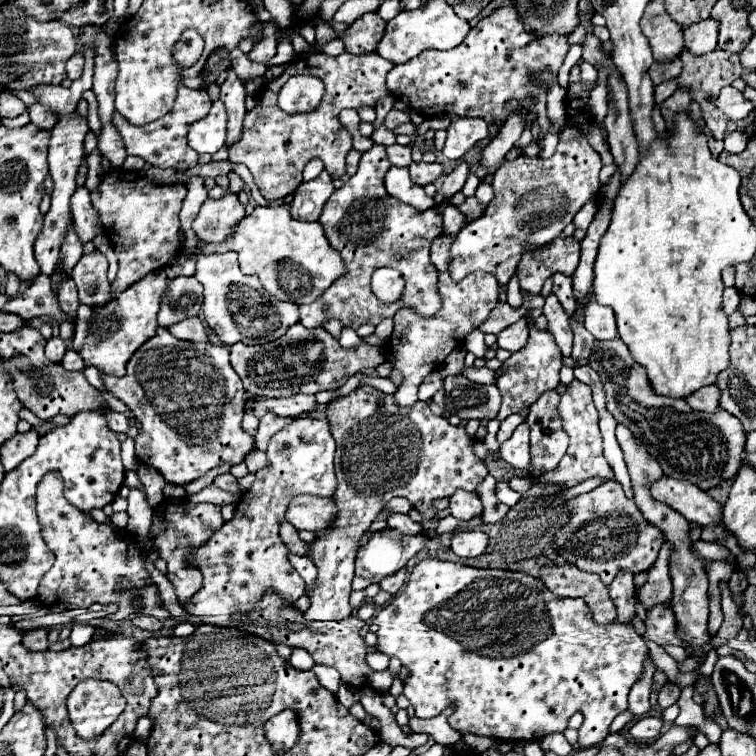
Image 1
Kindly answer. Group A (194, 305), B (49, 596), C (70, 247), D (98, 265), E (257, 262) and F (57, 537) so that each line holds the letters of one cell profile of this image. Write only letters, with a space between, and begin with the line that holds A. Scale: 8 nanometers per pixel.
A
B F
C
D
E

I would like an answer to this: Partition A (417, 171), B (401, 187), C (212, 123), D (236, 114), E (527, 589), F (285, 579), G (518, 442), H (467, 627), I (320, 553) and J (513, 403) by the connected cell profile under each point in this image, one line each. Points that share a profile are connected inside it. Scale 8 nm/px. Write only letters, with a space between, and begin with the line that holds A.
A
B
C
D
E H
F
G
I
J

